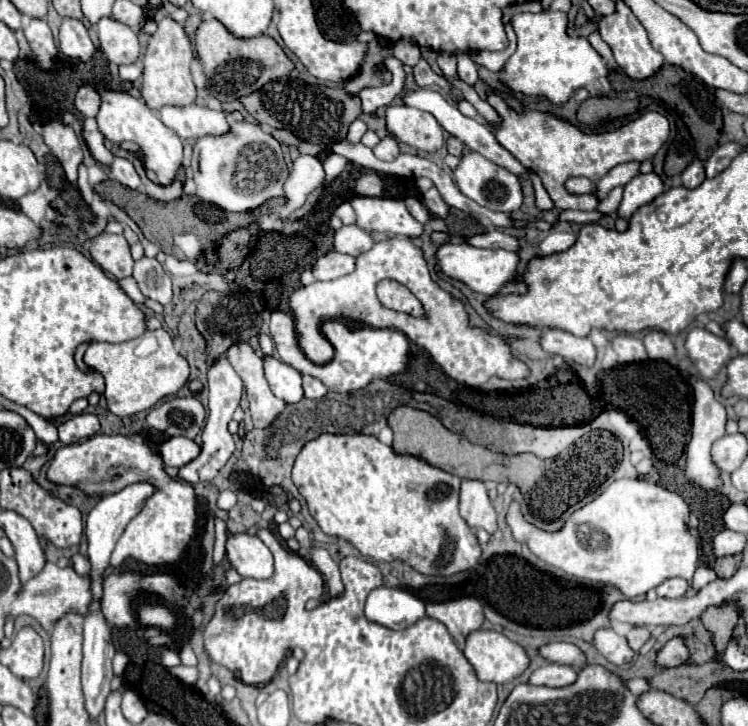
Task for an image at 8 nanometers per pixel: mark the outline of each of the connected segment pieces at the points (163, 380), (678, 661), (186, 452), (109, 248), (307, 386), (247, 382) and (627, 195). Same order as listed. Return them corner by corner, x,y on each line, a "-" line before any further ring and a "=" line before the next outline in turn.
147,330
145,334
127,342
91,342
83,356
85,364
97,370
105,378
107,406
117,416
131,416
141,410
149,410
161,398
173,396
189,376
187,360
175,352
171,336
163,330
=
675,636
657,652
655,664
661,666
661,668
677,668
677,666
687,664
689,656
691,656
691,652
689,652
689,648
685,644
685,638
=
173,436
163,442
149,442
149,446
153,452
161,454
165,466
173,466
173,468
185,466
187,462
197,458
201,452
201,448
193,440
181,438
181,436
177,436
177,438
=
97,234
89,240
89,252
93,262
97,262
105,272
115,278
129,278
133,272
133,258
129,254
129,244
119,234
=
301,374
303,378
303,390
305,390
305,398
313,398
313,400
319,400
327,394
327,388
325,384
321,384
321,380
309,376
309,374
=
237,342
225,352
225,356
243,380
255,428
267,428
277,418
285,402
275,398
269,390
269,384
263,376
263,364
259,354
251,348
249,342
=
655,172
639,174
631,182
625,184
623,200
621,200
619,208
617,208
617,214
621,218
629,218
639,206
651,202
661,192
663,192
663,182

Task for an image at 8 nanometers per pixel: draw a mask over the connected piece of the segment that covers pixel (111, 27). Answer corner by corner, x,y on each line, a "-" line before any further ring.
107,16
97,22
97,30
101,50
109,62
135,64
139,60
139,40
133,28

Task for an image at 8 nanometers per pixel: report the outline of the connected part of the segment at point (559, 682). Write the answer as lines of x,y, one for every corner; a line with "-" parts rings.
545,664
541,668
537,668
531,676
529,676
529,684
533,686
567,686
573,684
573,680
577,678
577,670
569,668
569,666
559,666
559,664

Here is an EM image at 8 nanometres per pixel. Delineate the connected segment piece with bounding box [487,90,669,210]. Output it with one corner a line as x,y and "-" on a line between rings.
487,92
487,102
495,108
495,112
501,116
501,122
493,128
497,142
509,150
525,168
525,172
535,172
545,190
549,192
553,204
559,210
595,210
597,208
597,196
593,192
589,194
571,194
565,188
565,182
575,176
585,176
591,182
597,182
601,176
605,176
613,166
629,160
643,162
647,158
653,158
657,150
663,146
663,142
669,136
669,120
659,112
645,112
637,116
635,120
629,120
623,124
623,128
617,128
613,132
583,132
581,128
573,126
567,120
557,118
551,112
517,112
509,108
509,104
495,92

